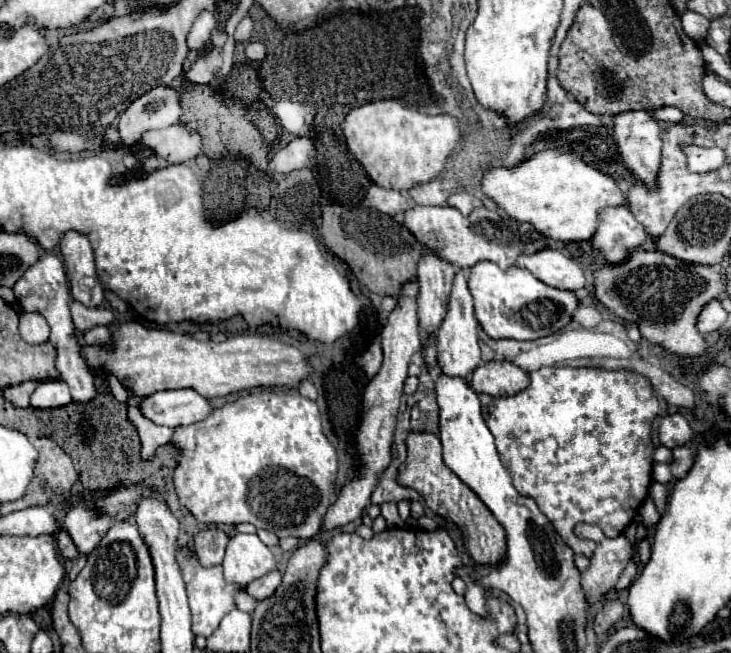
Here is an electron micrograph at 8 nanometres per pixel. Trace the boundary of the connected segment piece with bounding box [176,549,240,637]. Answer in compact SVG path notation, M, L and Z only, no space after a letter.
M180 549L176 559L178 559L178 565L180 565L182 577L186 581L186 591L188 591L190 611L192 611L192 631L194 631L194 635L210 637L216 631L220 619L230 609L234 609L234 595L236 595L236 591L240 587L234 585L234 583L228 583L224 579L220 565L216 565L216 567L202 567L190 549Z

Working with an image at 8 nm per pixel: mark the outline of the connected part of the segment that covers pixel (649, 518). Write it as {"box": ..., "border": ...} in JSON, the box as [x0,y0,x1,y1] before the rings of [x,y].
{"box":[640,497,660,531],"border":[[[648,497],[644,503],[642,503],[642,507],[640,507],[640,515],[642,515],[642,519],[644,519],[644,525],[646,525],[646,529],[650,531],[654,525],[656,525],[656,521],[660,521],[660,513],[656,511],[656,507],[654,507],[654,501]]]}

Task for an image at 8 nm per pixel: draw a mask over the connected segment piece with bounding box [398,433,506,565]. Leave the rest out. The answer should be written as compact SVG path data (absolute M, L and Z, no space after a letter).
M408 433L406 437L406 465L398 473L398 481L404 487L416 489L426 505L442 519L454 523L462 535L464 535L464 549L478 565L486 563L500 563L506 553L506 531L502 525L494 519L494 515L488 511L488 507L478 499L478 495L464 485L458 475L454 475L444 459L442 459L442 443L434 433Z

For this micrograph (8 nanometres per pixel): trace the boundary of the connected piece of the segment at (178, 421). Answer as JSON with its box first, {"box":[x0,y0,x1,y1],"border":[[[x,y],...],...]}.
{"box":[140,389,212,427],"border":[[[194,389],[158,391],[150,397],[144,397],[140,403],[140,413],[146,419],[166,427],[202,421],[208,417],[210,411],[212,411],[210,401],[198,395]]]}

